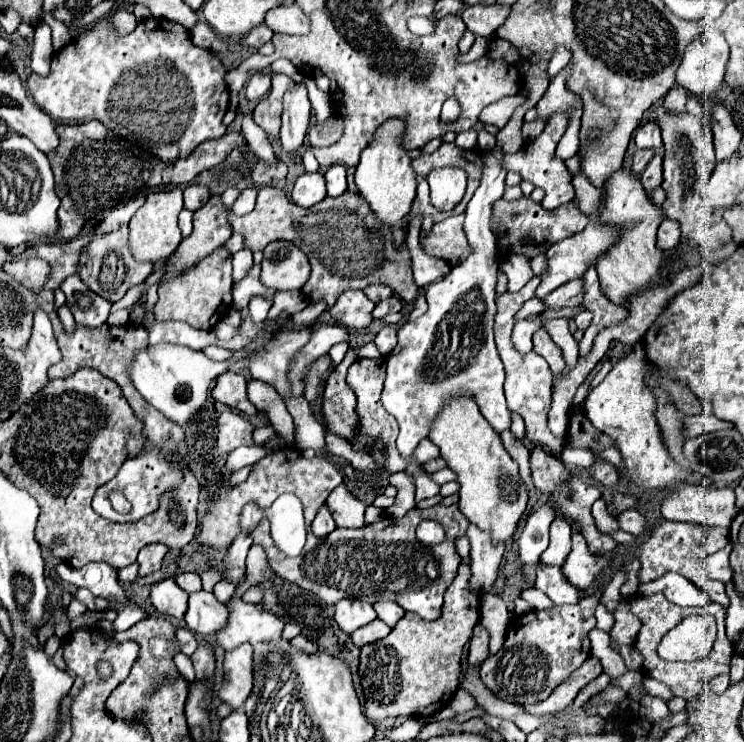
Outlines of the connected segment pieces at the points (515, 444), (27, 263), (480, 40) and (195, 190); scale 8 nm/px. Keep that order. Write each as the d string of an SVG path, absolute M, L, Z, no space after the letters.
M510 431L502 433L502 445L508 451L508 455L520 465L520 477L526 483L526 487L532 491L534 485L532 485L532 471L530 471L530 451Z
M18 259L4 263L4 271L32 293L40 293L48 281L48 263L44 259Z
M476 37L472 49L466 55L458 55L458 61L468 63L468 61L474 61L474 59L480 59L484 55L484 51L486 51L486 45L488 45L488 39L486 37Z
M188 185L184 189L184 207L188 211L198 211L200 207L206 205L206 201L210 199L210 191L208 187L202 185Z

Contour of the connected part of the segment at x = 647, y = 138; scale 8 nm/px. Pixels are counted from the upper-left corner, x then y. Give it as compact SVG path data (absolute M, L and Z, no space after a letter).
M648 121L636 131L636 147L638 149L658 149L662 147L662 137L660 137L660 127L654 121Z

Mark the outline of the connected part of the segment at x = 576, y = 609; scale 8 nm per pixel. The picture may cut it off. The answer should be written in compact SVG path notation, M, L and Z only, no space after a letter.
M596 591L592 597L584 597L576 605L560 605L560 607L552 607L546 611L530 611L530 613L526 613L526 621L522 617L514 619L514 623L508 625L506 641L504 641L502 649L482 663L480 673L482 673L482 681L486 683L486 687L498 699L504 699L510 703L540 703L540 701L548 699L552 695L552 691L558 685L562 685L564 681L568 681L570 675L590 657L588 631L596 625L594 609L598 605L600 595L602 595L602 591Z

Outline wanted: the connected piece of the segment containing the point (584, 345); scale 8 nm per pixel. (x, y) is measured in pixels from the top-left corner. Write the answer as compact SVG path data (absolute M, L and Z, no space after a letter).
M588 267L586 275L584 275L584 305L594 313L594 319L590 323L590 327L584 331L580 345L580 359L588 357L588 353L592 351L594 345L594 337L600 329L608 327L608 325L616 325L620 321L624 321L628 317L628 311L624 307L616 307L612 301L608 301L600 289L600 281L598 281L598 273L594 267Z

